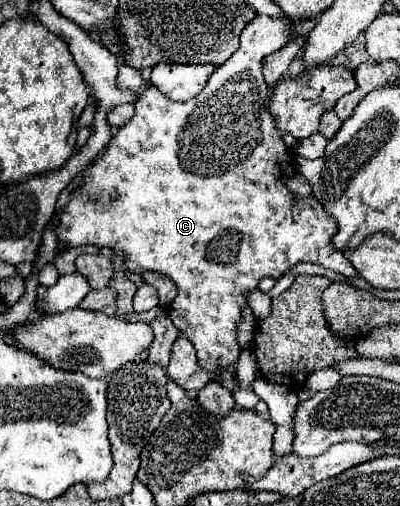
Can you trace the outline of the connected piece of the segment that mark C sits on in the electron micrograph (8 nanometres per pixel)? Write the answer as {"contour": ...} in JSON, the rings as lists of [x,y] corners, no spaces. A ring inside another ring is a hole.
{"contour":[[[256,16],[252,22],[248,22],[244,26],[246,30],[242,30],[240,34],[240,46],[238,50],[232,54],[232,58],[228,58],[222,66],[218,66],[214,70],[214,74],[210,76],[210,82],[206,84],[206,88],[200,92],[198,98],[190,100],[190,102],[174,102],[166,96],[162,96],[162,92],[158,92],[154,86],[148,86],[138,102],[134,104],[136,108],[136,116],[134,120],[130,120],[128,124],[120,126],[120,130],[112,136],[106,152],[90,166],[90,170],[86,170],[84,180],[80,184],[80,188],[72,194],[72,200],[68,202],[68,206],[62,210],[60,214],[60,226],[58,226],[58,240],[70,244],[70,246],[82,246],[82,244],[94,244],[94,246],[108,246],[114,248],[118,252],[126,254],[126,266],[134,272],[134,274],[144,274],[144,272],[160,272],[162,276],[166,276],[170,282],[176,284],[178,294],[176,294],[176,302],[170,304],[168,314],[174,322],[174,326],[194,344],[196,352],[198,352],[198,364],[212,374],[212,380],[218,378],[218,372],[226,370],[230,364],[234,364],[240,356],[240,344],[238,344],[238,324],[242,320],[242,310],[248,306],[246,296],[250,292],[254,292],[258,288],[258,282],[264,276],[272,276],[272,278],[280,278],[284,272],[288,272],[294,264],[298,262],[314,262],[314,264],[322,264],[324,268],[330,268],[342,276],[358,276],[358,272],[354,270],[354,266],[350,266],[350,262],[346,262],[346,256],[340,254],[338,250],[330,250],[330,234],[334,234],[334,222],[330,222],[330,218],[326,218],[322,214],[322,206],[318,206],[318,200],[314,196],[296,196],[286,182],[292,176],[298,176],[296,170],[296,162],[292,162],[292,154],[288,152],[284,140],[282,140],[282,130],[278,130],[274,116],[268,112],[266,108],[266,98],[268,98],[268,86],[266,80],[262,76],[260,70],[260,62],[264,56],[268,56],[270,52],[276,52],[278,48],[282,48],[282,44],[286,44],[292,38],[292,20],[286,22],[278,22],[274,18],[268,16]]]}

